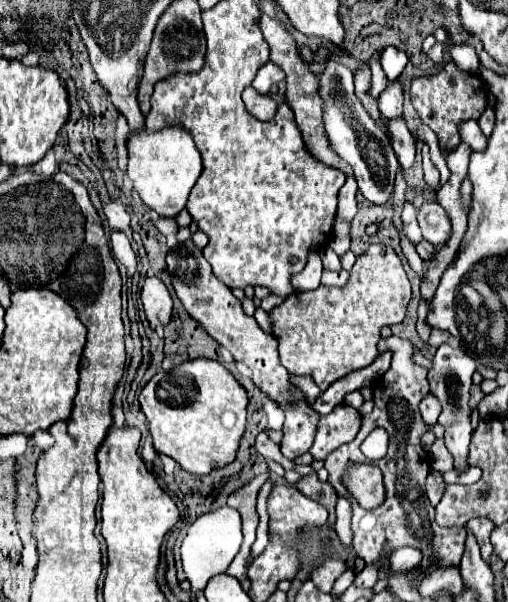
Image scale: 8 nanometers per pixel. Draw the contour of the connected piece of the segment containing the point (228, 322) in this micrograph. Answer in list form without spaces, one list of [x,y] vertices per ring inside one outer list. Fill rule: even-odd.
[[[187,239],[185,243],[179,243],[175,249],[169,251],[167,271],[171,273],[173,289],[179,297],[179,301],[183,303],[185,311],[197,323],[201,323],[207,329],[207,333],[235,357],[235,361],[245,363],[253,371],[253,383],[259,389],[263,389],[263,393],[285,411],[281,453],[287,459],[295,459],[295,457],[307,453],[309,447],[313,445],[315,429],[319,423],[319,413],[315,413],[315,409],[307,403],[307,399],[303,399],[303,393],[299,393],[299,389],[295,389],[295,385],[291,385],[289,371],[279,361],[275,337],[265,333],[253,317],[243,313],[241,301],[231,293],[231,289],[227,285],[223,285],[211,273],[211,265],[203,257],[201,249],[197,249],[193,245],[191,239]]]

